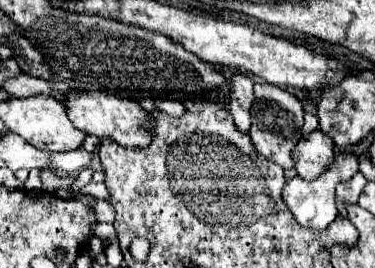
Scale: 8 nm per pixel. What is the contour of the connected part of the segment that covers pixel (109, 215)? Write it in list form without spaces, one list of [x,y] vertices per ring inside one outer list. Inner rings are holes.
[[[95,198],[95,202],[93,202],[93,212],[95,212],[95,216],[97,216],[99,222],[109,222],[109,224],[113,224],[113,220],[115,220],[115,208],[113,208],[107,200]]]

